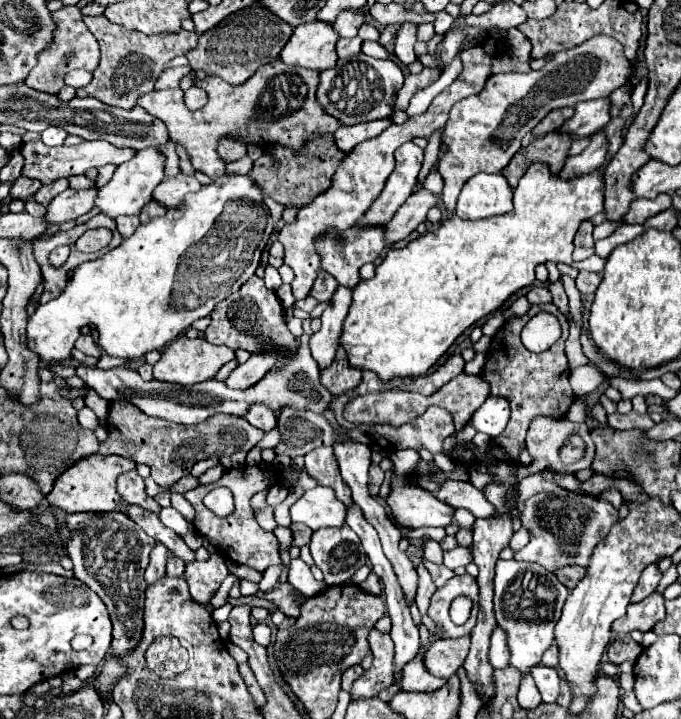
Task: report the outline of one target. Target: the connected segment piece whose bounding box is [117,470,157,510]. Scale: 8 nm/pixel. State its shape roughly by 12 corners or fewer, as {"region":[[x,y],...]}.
{"region":[[137,470],[119,476],[117,488],[127,504],[157,510],[145,494]]}

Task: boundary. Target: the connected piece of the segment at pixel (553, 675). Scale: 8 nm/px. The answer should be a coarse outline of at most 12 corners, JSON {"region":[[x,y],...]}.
{"region":[[543,664],[531,670],[543,702],[559,696],[559,676],[555,668]]}

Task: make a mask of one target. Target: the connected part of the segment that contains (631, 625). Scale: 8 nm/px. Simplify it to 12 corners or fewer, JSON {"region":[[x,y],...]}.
{"region":[[653,592],[615,620],[613,632],[649,632],[665,616],[665,598]]}

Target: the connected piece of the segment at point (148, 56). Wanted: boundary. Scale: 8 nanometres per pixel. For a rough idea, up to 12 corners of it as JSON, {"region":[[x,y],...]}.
{"region":[[85,16],[101,62],[79,88],[123,110],[153,90],[175,56],[195,48],[187,30],[143,36]]}

